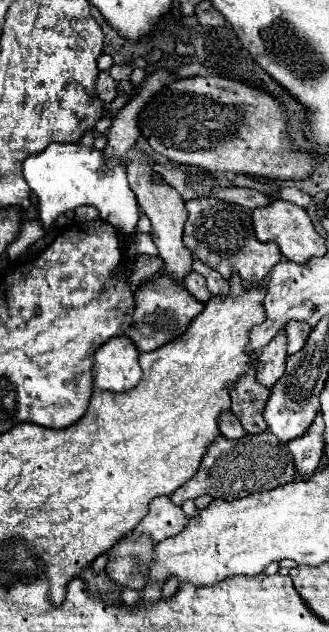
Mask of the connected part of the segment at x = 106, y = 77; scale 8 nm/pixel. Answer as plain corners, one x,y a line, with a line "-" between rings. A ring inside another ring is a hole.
102,71
102,73
98,75
96,91
98,91
98,97
100,97
104,103
110,103
110,101
118,95
118,83
110,77
110,71

